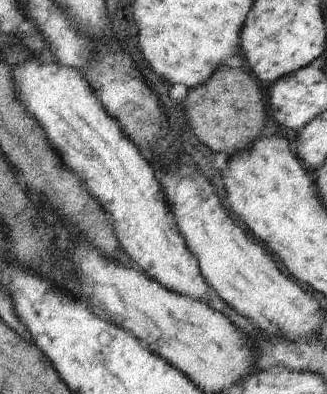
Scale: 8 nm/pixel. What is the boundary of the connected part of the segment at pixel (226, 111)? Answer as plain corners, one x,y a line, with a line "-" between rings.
230,65
220,67
209,81
193,87
187,93
183,101
185,117
189,119
189,125
199,141
215,153
241,153
253,145
253,140
263,137
261,133
267,114
263,103
265,97
261,92
259,81
248,70

